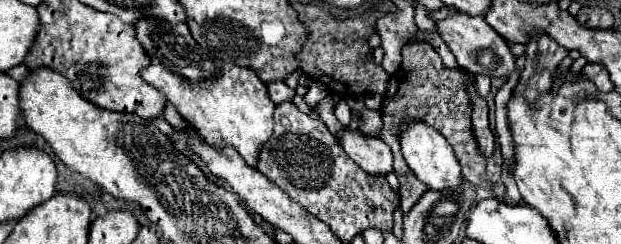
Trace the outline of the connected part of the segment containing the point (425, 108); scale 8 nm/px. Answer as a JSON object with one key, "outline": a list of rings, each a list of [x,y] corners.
{"outline":[[[409,41],[403,47],[403,63],[401,69],[389,77],[387,93],[383,97],[381,105],[381,117],[383,117],[383,131],[381,139],[389,145],[395,157],[395,173],[401,183],[399,195],[401,195],[401,211],[409,211],[413,203],[417,201],[429,188],[416,178],[408,167],[400,147],[400,128],[410,121],[421,121],[425,125],[431,125],[433,129],[439,129],[439,133],[449,141],[449,145],[455,151],[457,161],[461,163],[463,177],[469,183],[475,185],[487,185],[485,175],[485,163],[487,157],[481,155],[477,141],[473,137],[471,127],[471,99],[469,99],[469,83],[473,83],[475,77],[465,73],[463,69],[449,69],[443,65],[439,53],[427,43],[427,41]]]}

